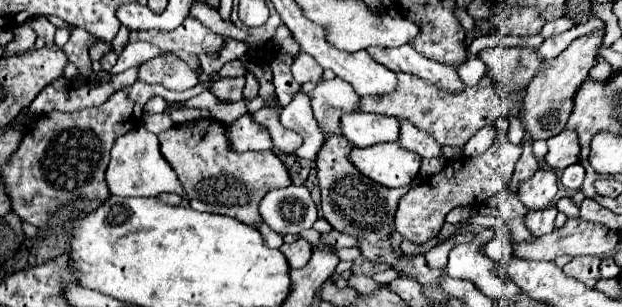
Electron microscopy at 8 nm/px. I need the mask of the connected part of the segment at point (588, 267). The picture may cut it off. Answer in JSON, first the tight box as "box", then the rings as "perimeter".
{"box":[563,256,601,288],"perimeter":[[[577,256],[563,268],[563,272],[587,284],[587,288],[593,288],[595,282],[599,280],[599,264],[601,260],[597,256]]]}

